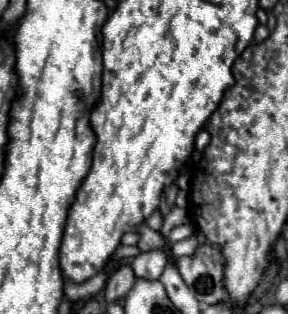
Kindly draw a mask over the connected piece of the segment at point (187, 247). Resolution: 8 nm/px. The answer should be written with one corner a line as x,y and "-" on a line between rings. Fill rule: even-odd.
191,236
191,238
187,238
187,240
181,240
181,242
173,244
173,246
171,246
171,254
174,255
175,260
178,260
179,257
188,254
192,255
193,252
195,252
195,248
197,248
197,238

